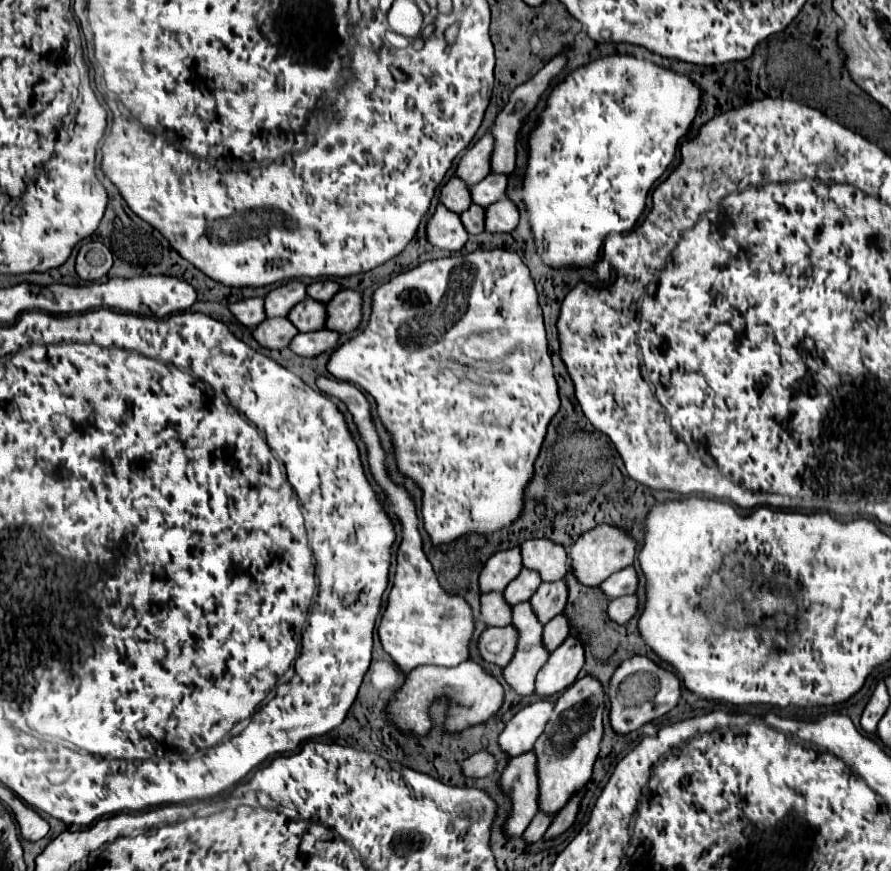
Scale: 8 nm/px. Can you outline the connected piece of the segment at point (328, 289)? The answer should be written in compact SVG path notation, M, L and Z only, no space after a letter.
M333 279L315 281L307 287L307 295L311 295L317 301L323 301L323 303L329 303L329 299L333 299L333 295L337 295L337 291L341 291L341 285Z

